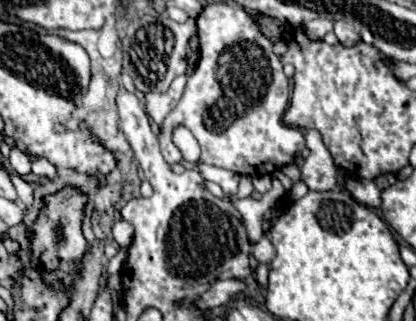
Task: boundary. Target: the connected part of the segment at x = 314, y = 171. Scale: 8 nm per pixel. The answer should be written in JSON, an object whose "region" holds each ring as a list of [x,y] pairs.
{"region":[[[307,130],[305,132],[307,148],[311,150],[309,158],[301,166],[301,180],[307,184],[309,190],[325,192],[337,186],[335,182],[335,164],[331,160],[331,154],[327,152],[319,132]]]}

